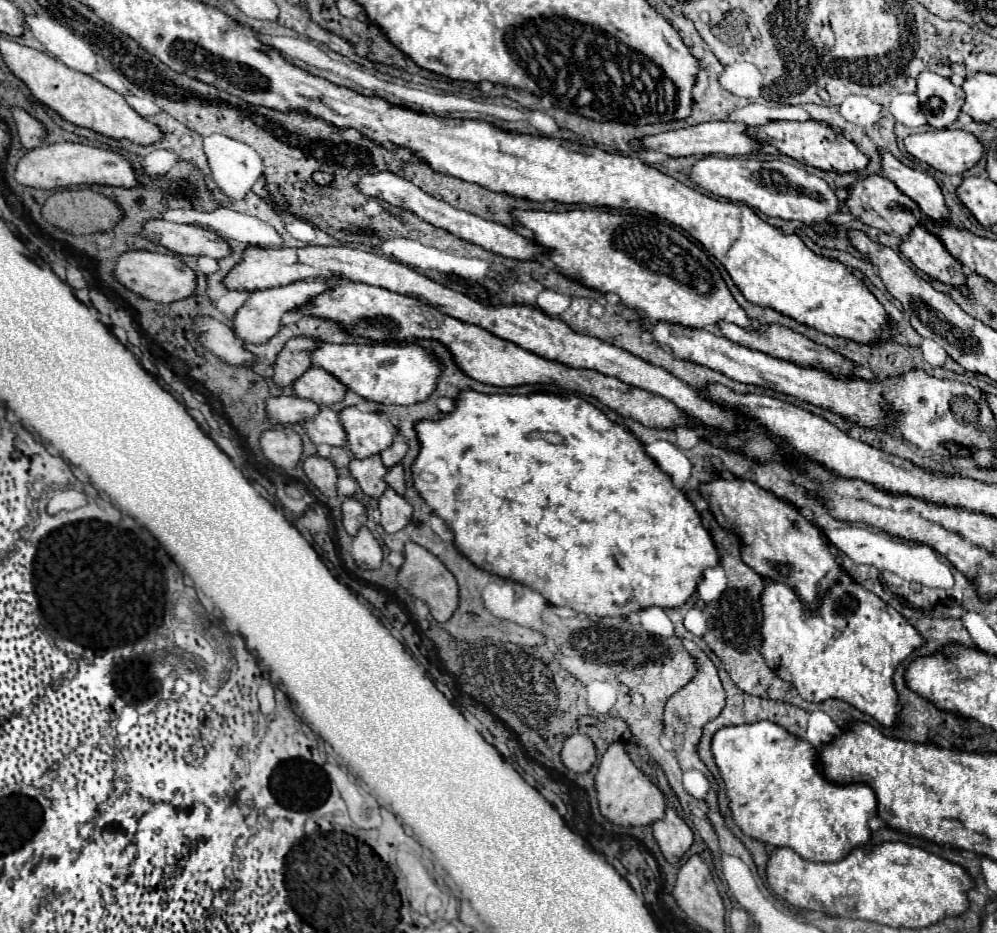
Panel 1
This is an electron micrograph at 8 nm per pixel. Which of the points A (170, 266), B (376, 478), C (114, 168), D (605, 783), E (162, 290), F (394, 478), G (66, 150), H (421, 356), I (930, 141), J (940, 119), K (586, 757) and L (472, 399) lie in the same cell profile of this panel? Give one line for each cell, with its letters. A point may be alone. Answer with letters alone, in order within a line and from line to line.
A E
B
C G
D
F
H
I
J
K
L

